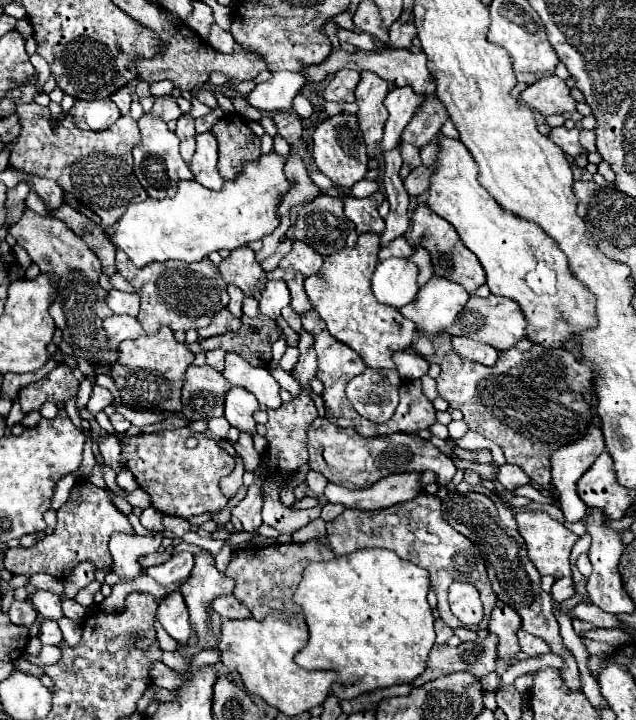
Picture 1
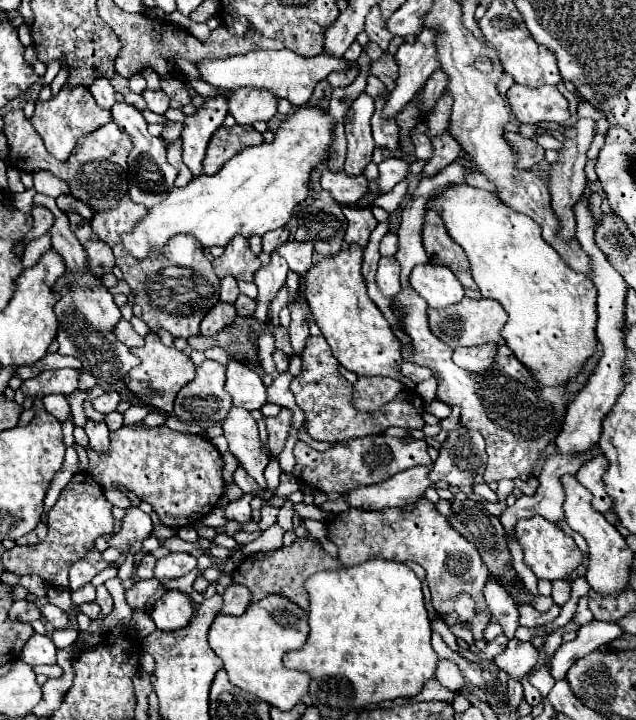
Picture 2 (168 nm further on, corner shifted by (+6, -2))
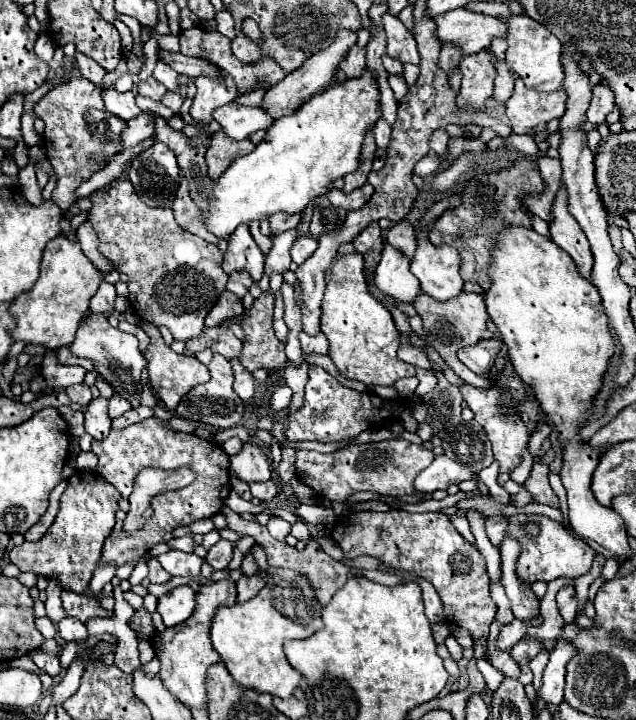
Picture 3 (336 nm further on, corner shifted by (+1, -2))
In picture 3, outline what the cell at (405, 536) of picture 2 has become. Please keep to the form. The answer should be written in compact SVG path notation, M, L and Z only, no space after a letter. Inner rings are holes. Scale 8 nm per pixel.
M348 513L336 521L332 539L342 547L346 559L372 555L394 571L410 571L430 581L442 599L448 623L466 627L474 639L488 635L488 627L496 617L496 603L488 591L486 563L480 551L454 529L444 513Z

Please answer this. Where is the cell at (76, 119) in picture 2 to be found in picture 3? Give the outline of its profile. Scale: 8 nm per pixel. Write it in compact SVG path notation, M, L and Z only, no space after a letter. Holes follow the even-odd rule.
M72 77L70 81L56 85L36 103L34 113L46 123L46 157L58 175L56 189L52 191L52 201L66 213L78 201L78 197L74 195L78 185L88 181L94 171L102 169L98 167L98 163L94 163L94 159L90 159L90 155L98 153L112 157L122 149L122 131L126 129L126 121L110 115L110 111L104 109L98 87L94 87L94 83L84 77Z

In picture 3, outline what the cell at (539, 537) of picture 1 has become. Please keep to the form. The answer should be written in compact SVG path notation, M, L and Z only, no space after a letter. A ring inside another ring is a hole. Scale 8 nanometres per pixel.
M536 515L536 523L540 525L540 535L534 539L528 539L522 531L522 525L518 519L510 519L508 521L508 535L514 535L514 539L518 539L520 543L520 555L518 555L518 563L516 563L516 575L518 579L526 581L526 583L534 583L534 581L552 581L558 577L568 577L568 579L576 579L584 573L590 571L592 561L594 561L594 551L582 541L572 537L558 521L552 521L544 515Z

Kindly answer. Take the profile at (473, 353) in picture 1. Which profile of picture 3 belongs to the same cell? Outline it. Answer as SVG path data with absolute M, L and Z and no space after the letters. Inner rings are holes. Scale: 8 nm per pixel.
M490 339L490 341L478 341L476 345L462 347L458 351L458 359L470 371L474 371L476 375L488 375L498 349L500 349L500 341L494 341L494 339Z

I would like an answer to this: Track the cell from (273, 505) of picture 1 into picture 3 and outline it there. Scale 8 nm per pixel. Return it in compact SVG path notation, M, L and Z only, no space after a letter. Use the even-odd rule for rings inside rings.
M244 443L242 453L230 457L230 471L234 471L244 483L262 483L272 479L266 451L252 443Z

